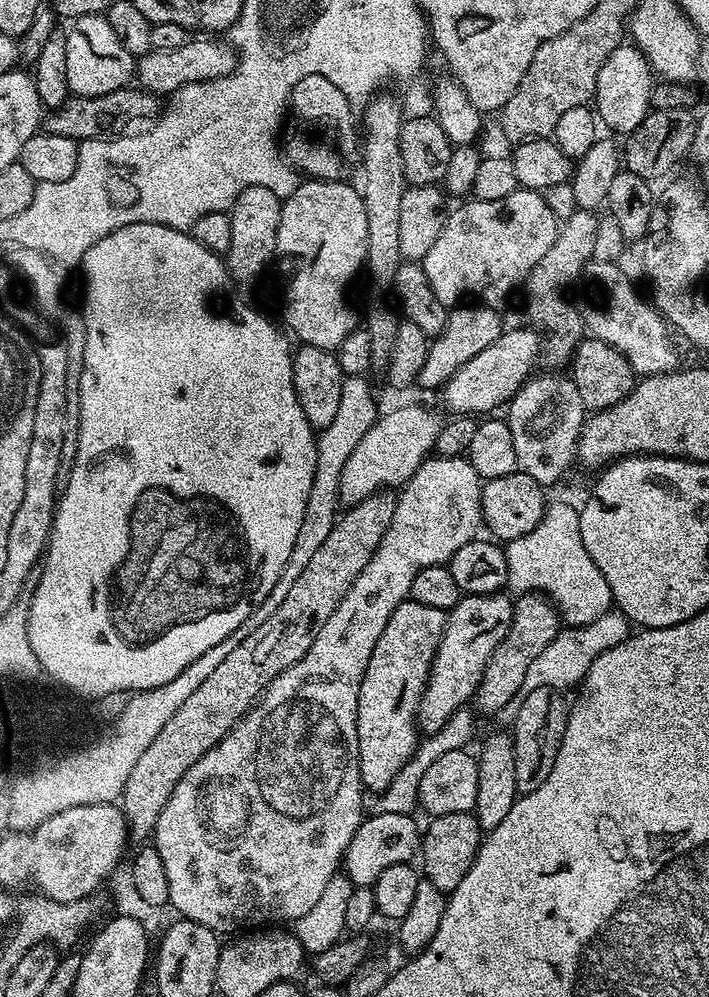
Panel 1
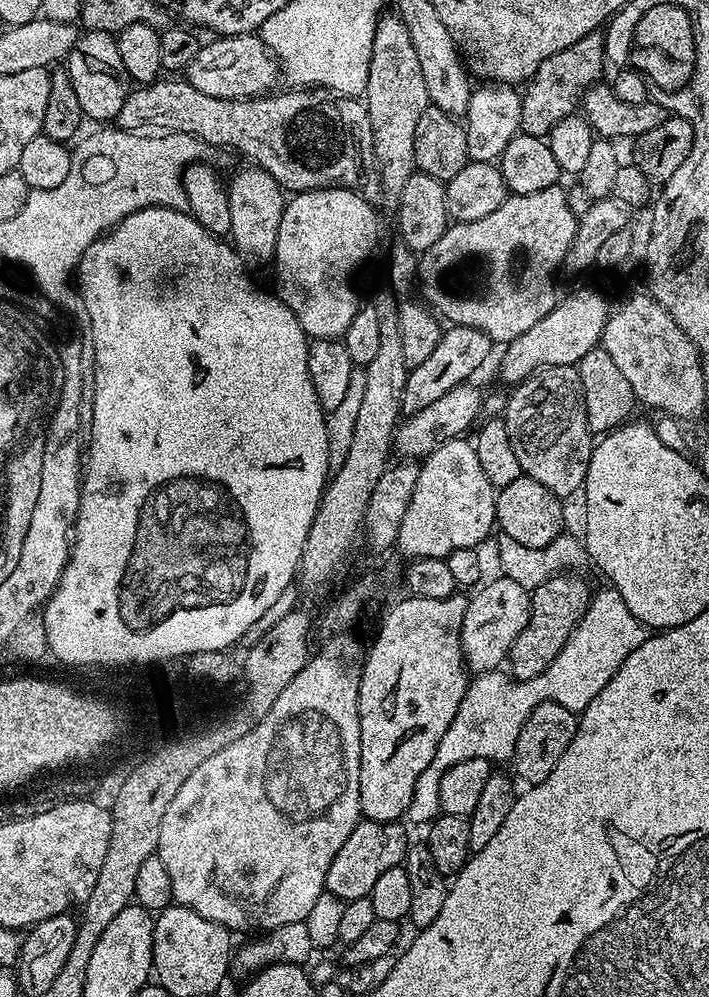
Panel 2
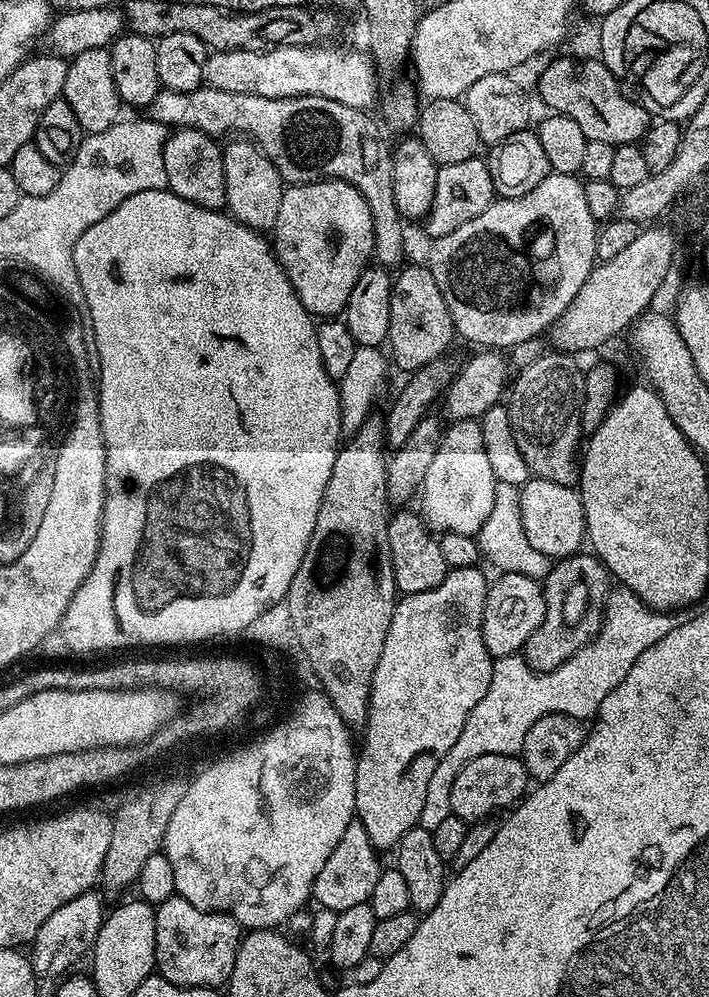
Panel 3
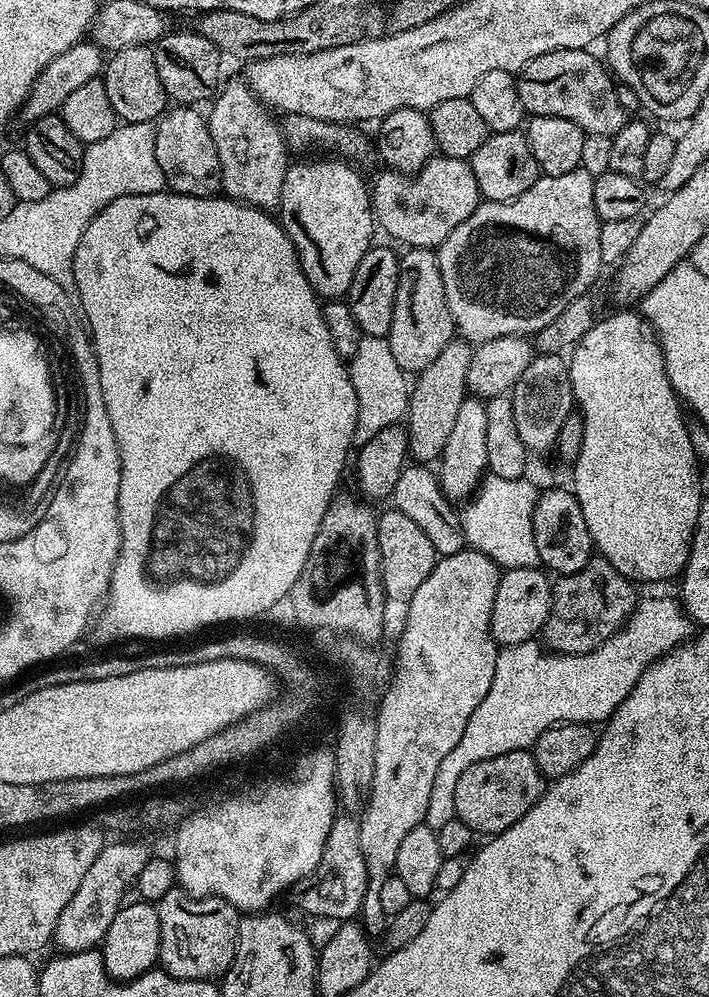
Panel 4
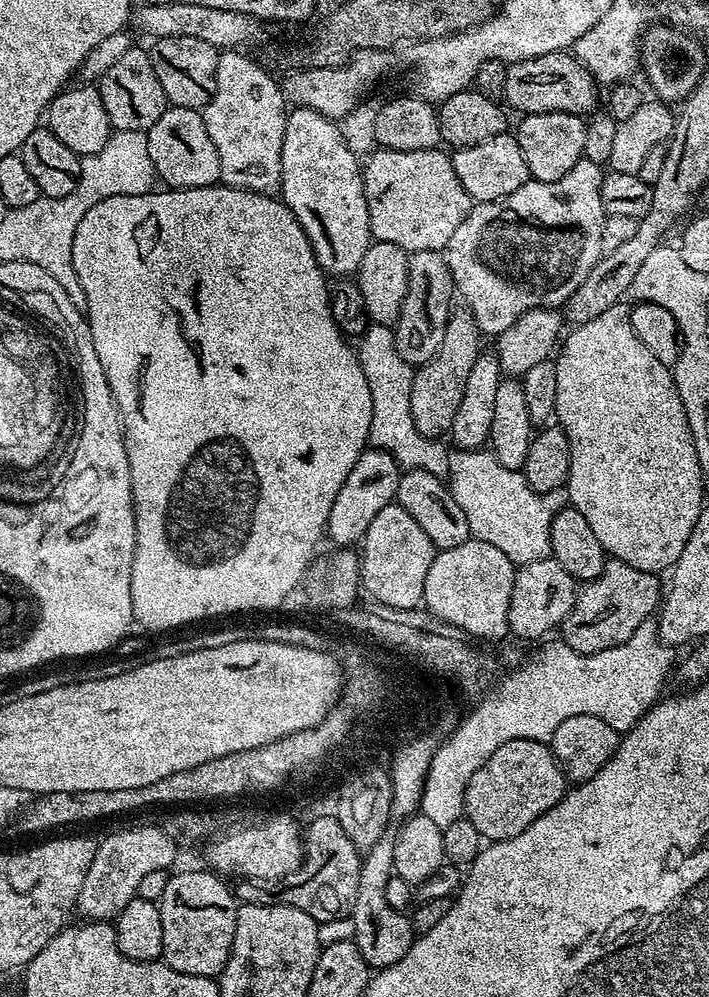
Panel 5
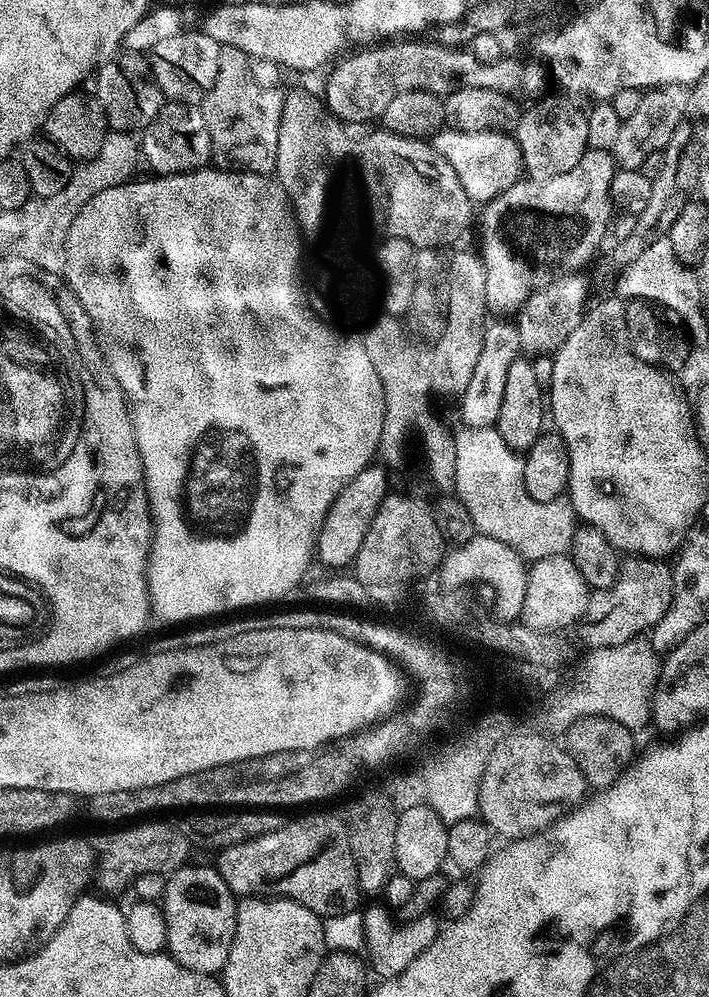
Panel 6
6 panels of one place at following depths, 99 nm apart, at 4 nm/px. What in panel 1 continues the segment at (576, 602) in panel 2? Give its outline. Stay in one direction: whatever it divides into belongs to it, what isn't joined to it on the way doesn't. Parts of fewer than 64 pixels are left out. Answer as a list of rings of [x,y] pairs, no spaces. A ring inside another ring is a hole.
[[[525,592],[515,597],[510,630],[506,638],[502,638],[494,654],[490,654],[490,662],[486,662],[484,677],[474,697],[475,711],[481,717],[498,715],[512,699],[515,701],[525,691],[524,683],[530,662],[553,642],[561,629],[562,617],[556,611],[556,605],[544,593]]]

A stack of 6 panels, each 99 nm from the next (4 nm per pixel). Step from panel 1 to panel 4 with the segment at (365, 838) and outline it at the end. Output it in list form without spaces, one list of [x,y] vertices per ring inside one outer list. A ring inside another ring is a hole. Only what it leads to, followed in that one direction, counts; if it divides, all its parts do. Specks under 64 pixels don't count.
[[[340,814],[330,826],[330,834],[326,838],[318,866],[309,876],[292,885],[290,897],[302,911],[309,912],[309,917],[325,916],[348,922],[359,913],[367,885],[366,858],[362,858],[359,819],[352,814]]]

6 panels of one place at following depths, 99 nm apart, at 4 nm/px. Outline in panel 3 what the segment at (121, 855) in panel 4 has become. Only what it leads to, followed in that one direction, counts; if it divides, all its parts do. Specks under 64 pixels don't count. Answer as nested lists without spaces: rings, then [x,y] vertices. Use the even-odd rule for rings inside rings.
[[[96,890],[84,892],[78,898],[66,902],[66,906],[54,910],[54,914],[50,914],[50,918],[46,918],[46,922],[42,922],[38,934],[30,945],[33,972],[41,981],[52,979],[55,981],[57,978],[71,973],[75,969],[72,967],[83,956],[85,959],[91,953],[98,938],[98,930],[104,925],[106,915],[106,907],[104,908],[99,895],[101,896],[101,893]]]

